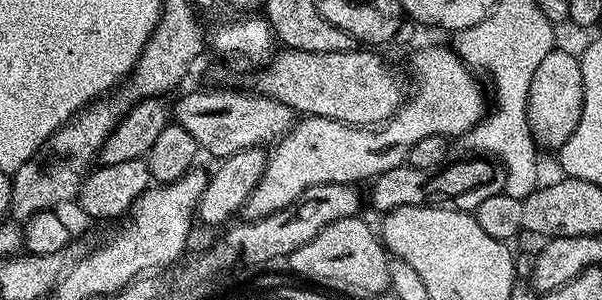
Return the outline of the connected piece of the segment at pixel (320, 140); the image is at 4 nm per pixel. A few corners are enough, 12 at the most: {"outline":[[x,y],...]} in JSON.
{"outline":[[454,47],[411,60],[415,100],[381,130],[303,116],[274,145],[248,221],[315,184],[398,168],[489,111]]}

